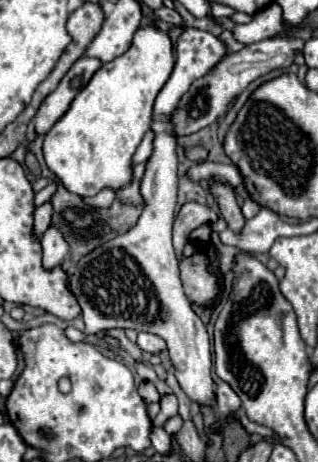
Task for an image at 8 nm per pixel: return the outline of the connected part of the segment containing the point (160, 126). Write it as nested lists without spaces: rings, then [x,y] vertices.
[[[183,30],[175,44],[175,68],[171,72],[171,78],[165,82],[161,92],[157,94],[155,106],[153,106],[153,120],[151,130],[155,134],[153,138],[153,154],[147,160],[147,168],[141,180],[141,196],[143,196],[143,212],[137,220],[137,224],[123,236],[117,236],[115,240],[109,240],[107,244],[101,244],[95,248],[95,252],[89,252],[77,262],[77,268],[71,276],[71,292],[77,298],[81,306],[81,316],[85,322],[85,334],[97,334],[107,332],[113,328],[133,328],[137,332],[151,332],[161,336],[167,342],[169,356],[175,366],[175,376],[185,390],[185,394],[195,400],[197,404],[211,404],[215,400],[215,384],[211,380],[211,342],[205,324],[199,320],[199,316],[193,312],[191,302],[187,300],[183,292],[183,284],[179,278],[179,260],[175,256],[173,244],[171,244],[171,230],[175,222],[175,204],[177,204],[177,136],[173,132],[171,116],[181,100],[181,96],[191,88],[191,84],[205,76],[225,54],[225,46],[219,38],[215,38],[209,32],[203,30]]]

